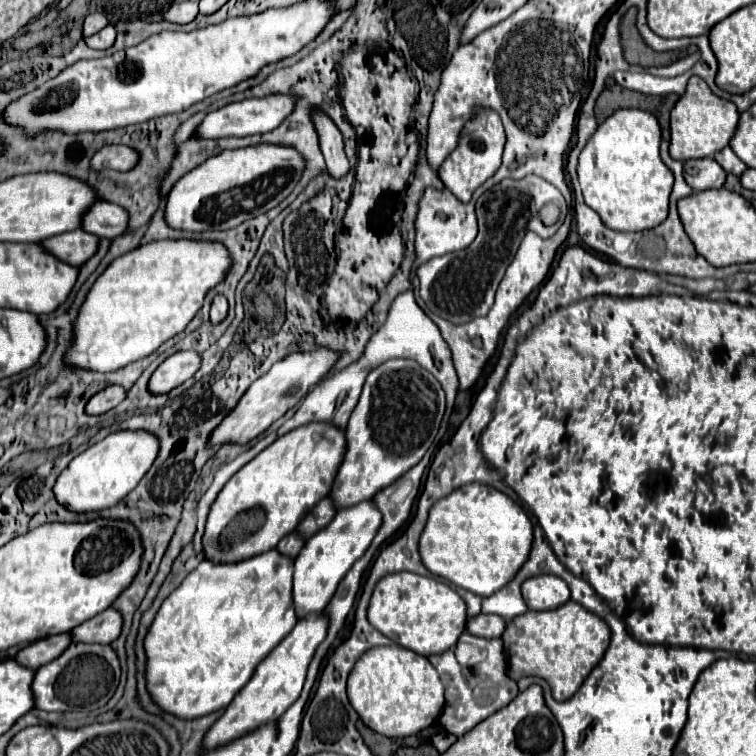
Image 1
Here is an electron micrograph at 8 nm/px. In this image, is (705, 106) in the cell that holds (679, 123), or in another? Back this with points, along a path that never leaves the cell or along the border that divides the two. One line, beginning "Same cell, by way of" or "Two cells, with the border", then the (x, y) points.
Same cell, by way of (692, 118)

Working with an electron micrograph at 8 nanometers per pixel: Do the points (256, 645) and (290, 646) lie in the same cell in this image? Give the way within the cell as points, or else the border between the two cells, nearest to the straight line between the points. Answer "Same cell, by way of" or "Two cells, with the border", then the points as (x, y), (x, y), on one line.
Two cells, with the border (235, 696), (248, 684), (250, 678), (252, 678), (257, 670), (258, 664), (261, 664), (264, 658), (294, 629), (299, 619)

